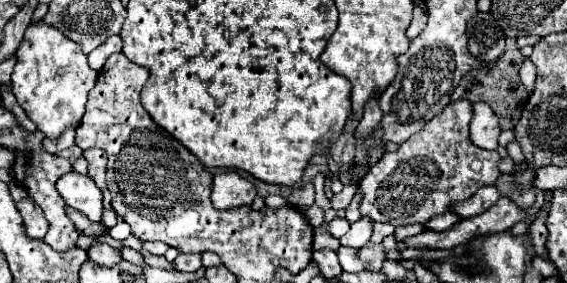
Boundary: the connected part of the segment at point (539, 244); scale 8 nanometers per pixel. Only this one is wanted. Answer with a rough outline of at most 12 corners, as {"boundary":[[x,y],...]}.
{"boundary":[[544,203],[536,221],[530,225],[536,255],[546,257],[546,213],[550,203]]}

